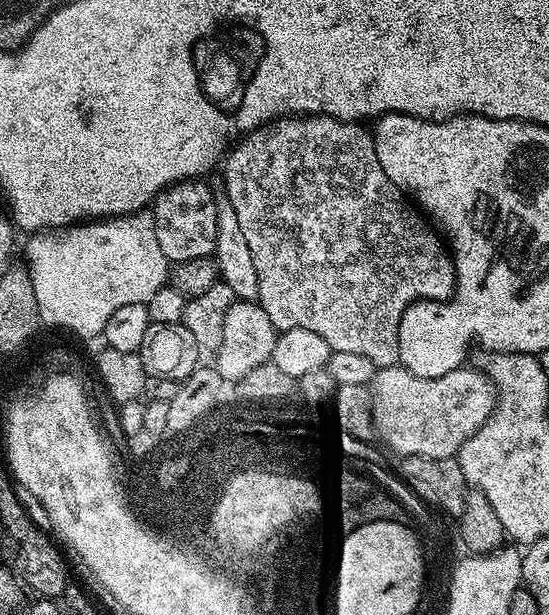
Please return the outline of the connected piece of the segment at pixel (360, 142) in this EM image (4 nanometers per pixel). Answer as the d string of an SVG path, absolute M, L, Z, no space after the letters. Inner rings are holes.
M297 115L281 119L267 126L266 131L256 131L245 136L248 138L223 158L225 189L223 192L238 215L243 238L246 239L251 258L254 259L254 270L258 279L258 304L262 307L262 311L266 311L266 315L270 315L270 323L274 323L276 330L314 331L314 335L322 335L322 339L326 339L332 353L350 351L354 355L370 359L377 367L387 367L399 362L400 359L398 323L402 323L406 307L414 301L437 300L436 284L440 281L440 264L443 261L445 264L446 261L446 245L441 234L419 212L412 213L413 206L409 198L392 182L390 175L382 171L382 163L378 163L378 151L374 147L372 134L364 128L363 124L355 121L340 121L337 117L319 115Z

